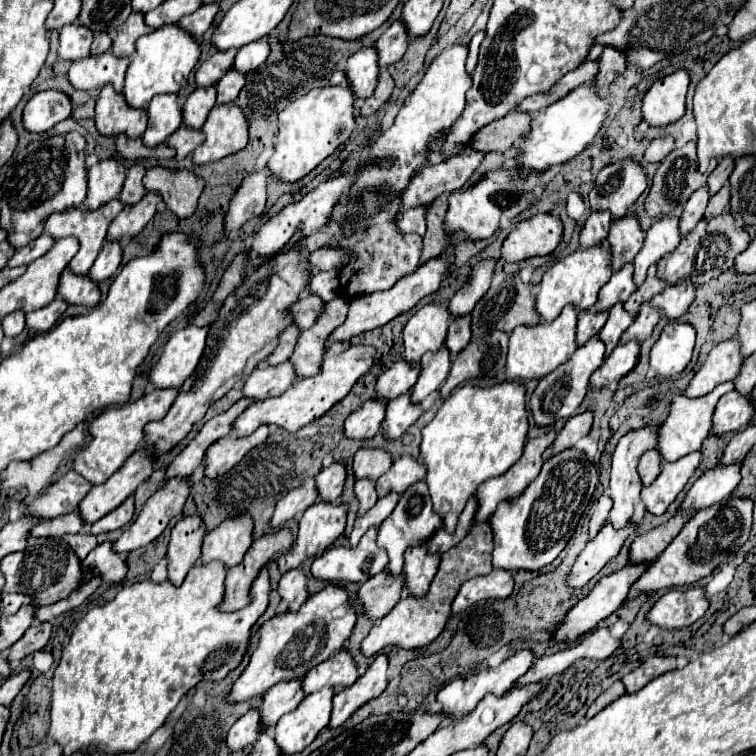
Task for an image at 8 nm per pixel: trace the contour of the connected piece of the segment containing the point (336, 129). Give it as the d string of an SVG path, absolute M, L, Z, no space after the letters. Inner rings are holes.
M324 86L310 90L278 114L278 136L268 170L282 182L298 182L328 158L354 130L354 94L348 86Z

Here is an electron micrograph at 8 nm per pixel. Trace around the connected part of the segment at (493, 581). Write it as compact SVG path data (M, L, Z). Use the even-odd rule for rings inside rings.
M494 568L488 576L474 576L460 586L460 592L452 604L452 612L462 612L478 600L488 598L508 598L514 590L512 572L502 572Z

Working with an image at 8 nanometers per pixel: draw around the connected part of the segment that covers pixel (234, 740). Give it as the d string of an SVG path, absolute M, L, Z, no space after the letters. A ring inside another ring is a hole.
M254 708L248 714L244 714L240 720L234 722L234 726L230 728L228 738L226 738L230 750L242 750L244 746L254 744L254 740L258 740L258 736L260 736L258 728L262 728L262 724L258 720L258 712L260 710Z

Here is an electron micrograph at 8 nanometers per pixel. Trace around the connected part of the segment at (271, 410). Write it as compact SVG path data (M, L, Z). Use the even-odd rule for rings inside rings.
M350 346L348 350L344 350L342 354L338 356L332 356L332 354L326 354L324 356L324 362L322 362L322 368L318 372L318 376L312 376L312 378L300 378L298 382L292 384L290 390L286 390L284 394L276 396L276 398L266 398L266 400L260 400L260 402L254 402L250 404L232 424L232 432L236 436L248 436L252 434L260 424L266 424L266 426L280 426L288 432L296 432L298 428L302 428L304 424L320 418L322 414L326 414L336 402L340 402L348 392L350 388L356 384L356 380L360 376L364 376L372 364L374 364L374 354L376 350L372 346Z

